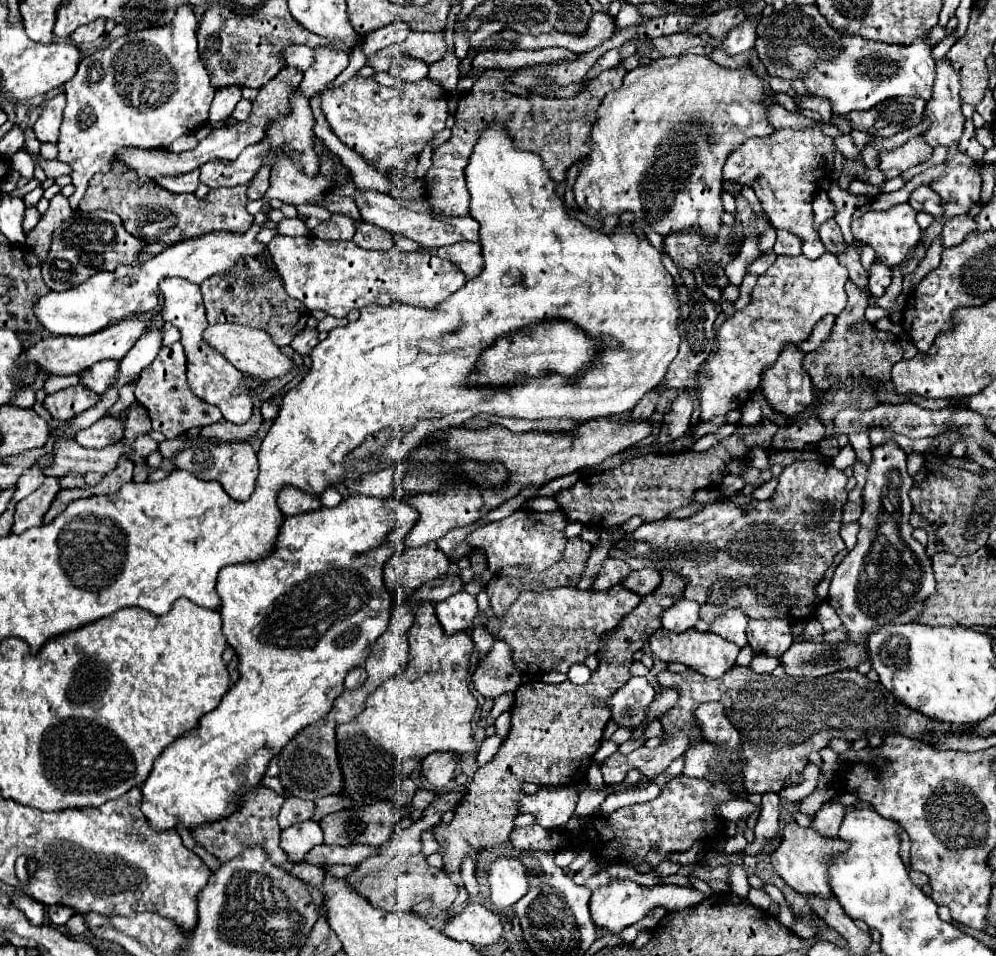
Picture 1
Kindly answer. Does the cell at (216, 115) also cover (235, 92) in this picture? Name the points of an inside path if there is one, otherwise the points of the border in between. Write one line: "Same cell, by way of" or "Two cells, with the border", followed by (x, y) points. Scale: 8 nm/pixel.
Same cell, by way of (229, 107)

